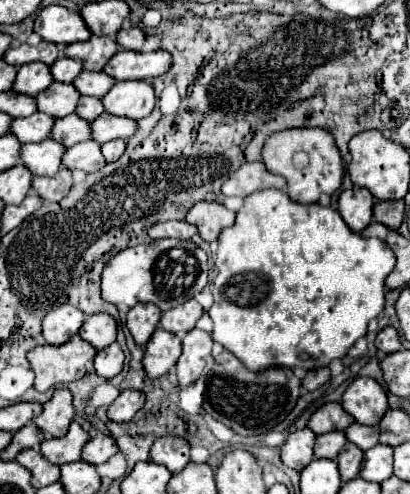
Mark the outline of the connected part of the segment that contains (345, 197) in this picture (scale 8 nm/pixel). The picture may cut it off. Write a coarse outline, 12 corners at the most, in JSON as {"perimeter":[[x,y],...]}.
{"perimeter":[[357,185],[339,197],[339,213],[361,233],[373,217],[373,195]]}

